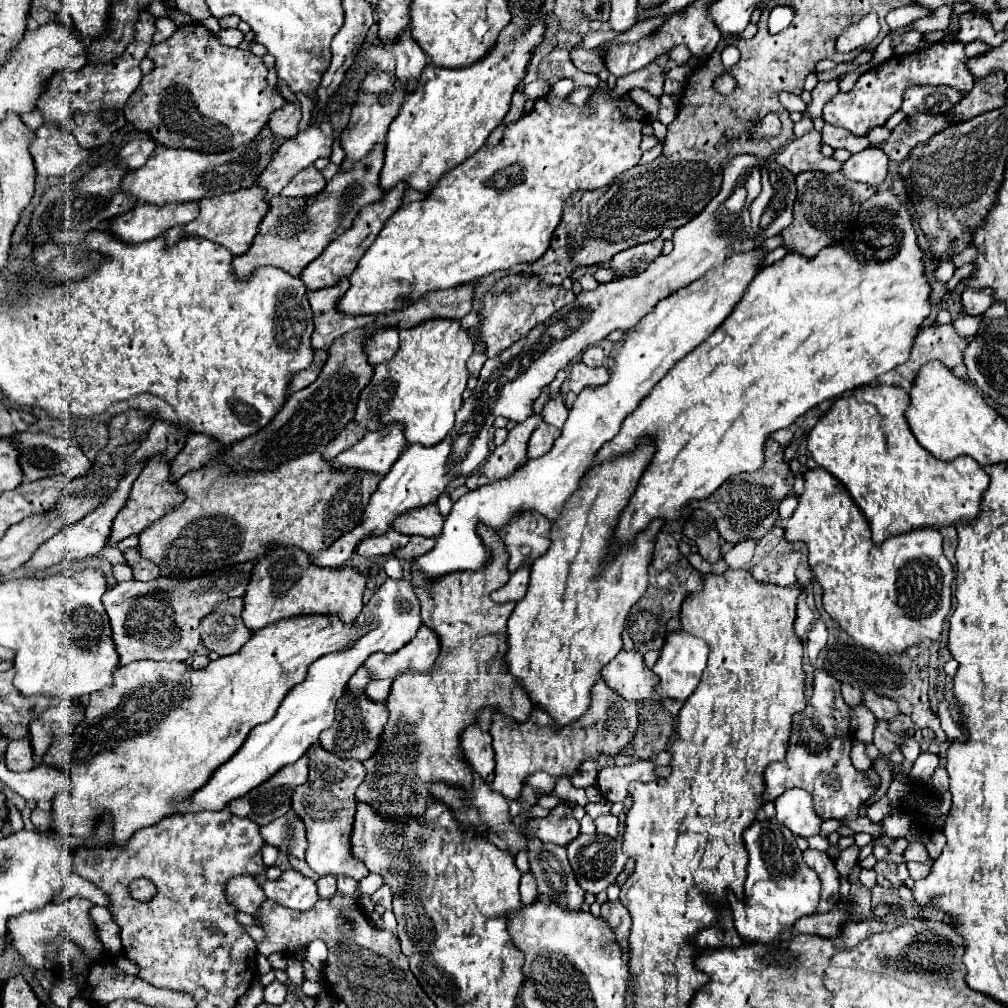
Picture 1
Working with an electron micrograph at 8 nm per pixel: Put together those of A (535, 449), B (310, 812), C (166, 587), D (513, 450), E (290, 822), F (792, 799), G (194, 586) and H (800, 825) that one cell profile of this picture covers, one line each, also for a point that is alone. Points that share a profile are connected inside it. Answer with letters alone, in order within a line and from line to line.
A
B
C G
D
E
F H

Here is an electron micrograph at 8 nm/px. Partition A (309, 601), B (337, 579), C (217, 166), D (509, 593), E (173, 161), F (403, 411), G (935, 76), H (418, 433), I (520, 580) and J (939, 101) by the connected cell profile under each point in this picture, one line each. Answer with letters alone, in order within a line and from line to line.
A B
C E
D I
F H
G
J

